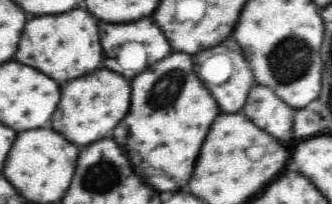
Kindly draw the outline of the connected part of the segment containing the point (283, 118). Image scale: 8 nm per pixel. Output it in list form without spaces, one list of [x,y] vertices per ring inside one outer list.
[[[255,85],[249,92],[242,107],[242,113],[262,131],[278,141],[292,139],[294,109],[284,103],[270,87]]]

